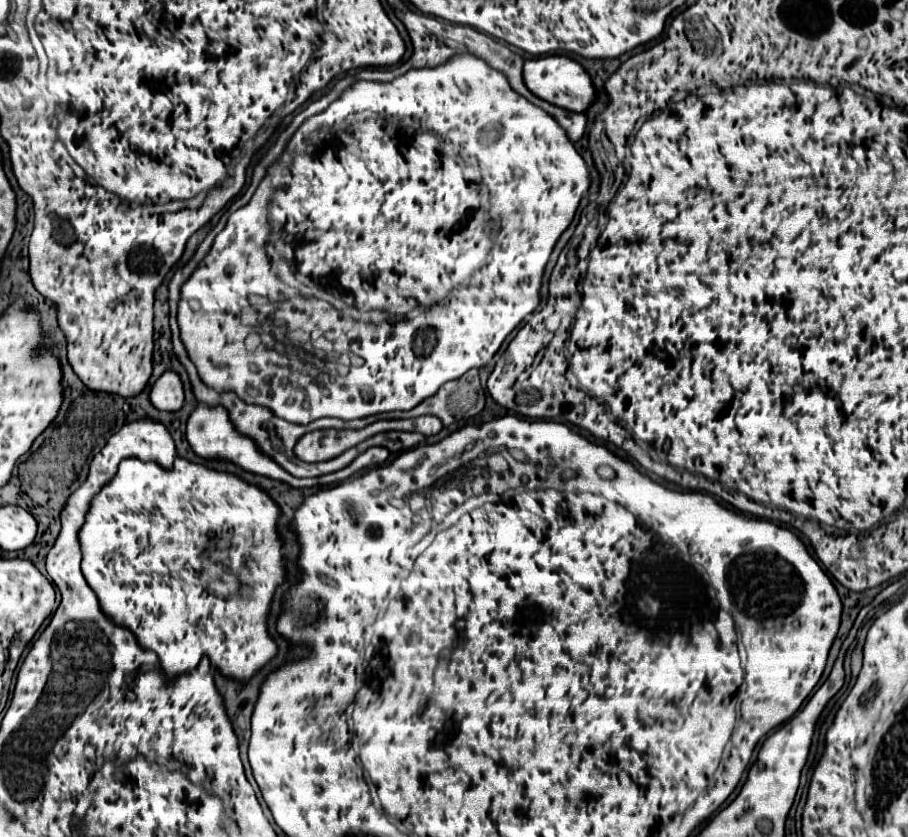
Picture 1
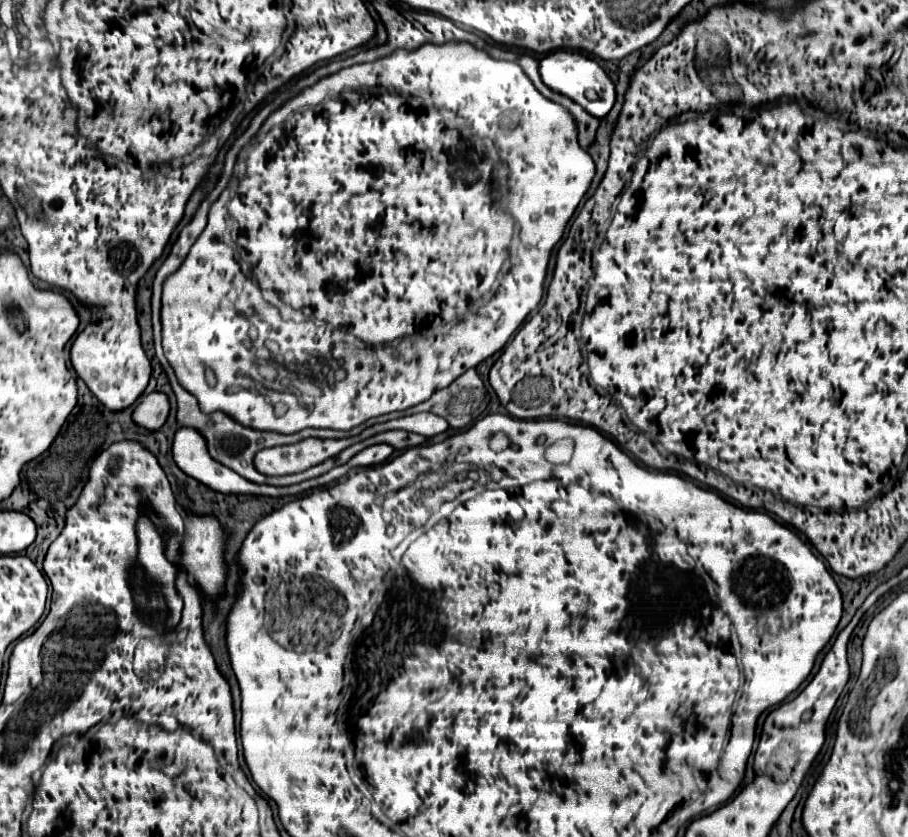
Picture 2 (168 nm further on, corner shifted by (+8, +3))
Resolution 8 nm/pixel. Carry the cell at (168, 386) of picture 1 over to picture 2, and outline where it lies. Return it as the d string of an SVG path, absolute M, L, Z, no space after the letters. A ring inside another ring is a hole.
M151 392L133 410L133 420L139 426L145 426L149 430L157 430L165 424L169 410L171 410L169 398L163 392Z

